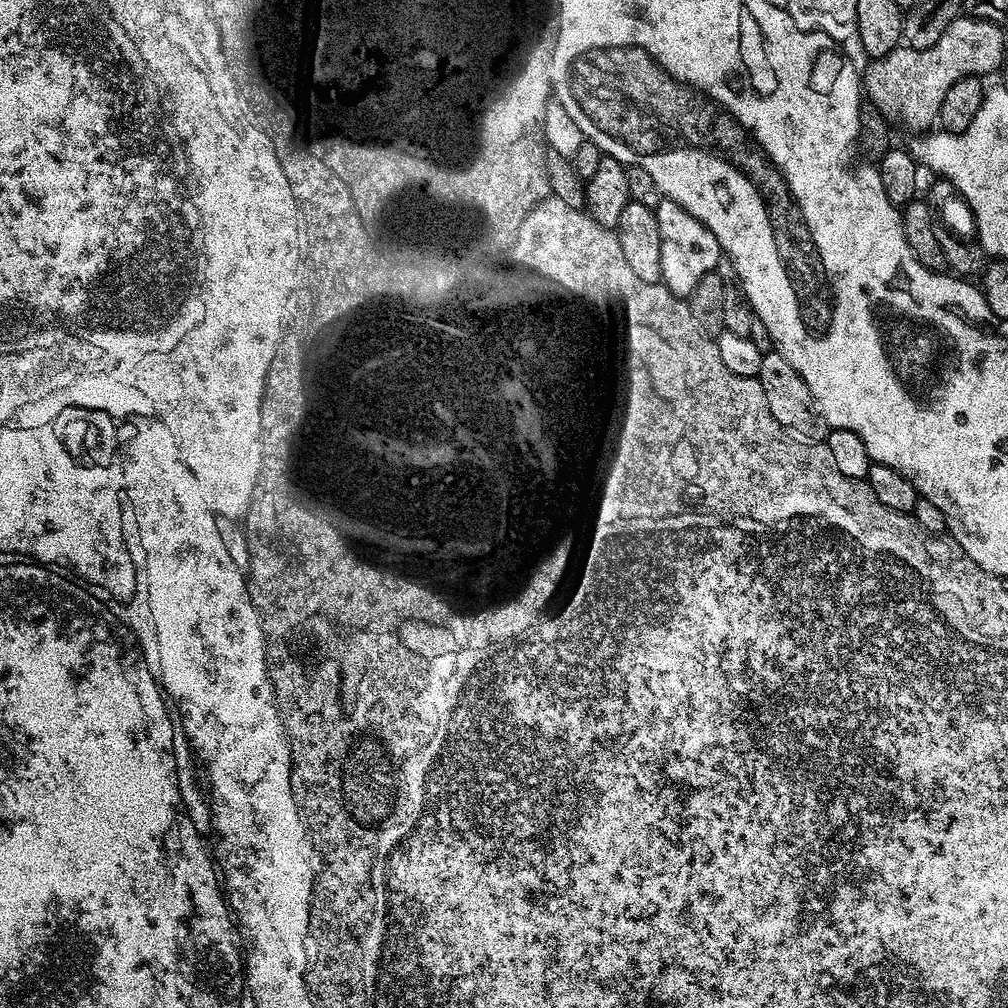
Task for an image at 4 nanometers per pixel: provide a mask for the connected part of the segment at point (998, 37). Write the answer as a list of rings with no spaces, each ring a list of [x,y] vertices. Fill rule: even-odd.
[[[961,14],[946,26],[946,34],[926,50],[914,50],[897,46],[880,59],[873,59],[868,69],[862,72],[862,88],[867,99],[875,104],[885,116],[901,116],[916,130],[928,130],[940,119],[942,98],[946,90],[967,76],[988,78],[1000,68],[1004,60],[1004,32],[999,24],[980,20],[976,16]]]

